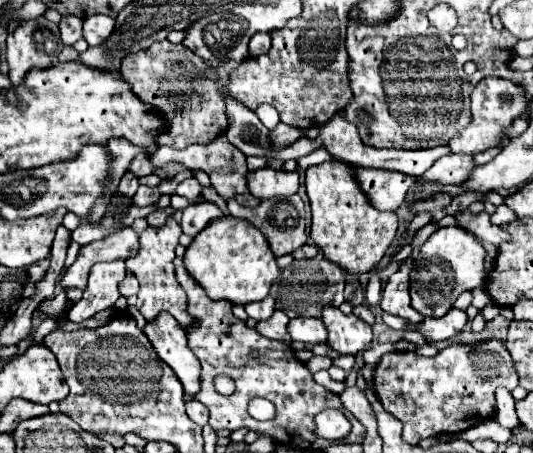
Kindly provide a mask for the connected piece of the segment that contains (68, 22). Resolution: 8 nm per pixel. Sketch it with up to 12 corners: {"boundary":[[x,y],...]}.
{"boundary":[[64,16],[60,34],[64,44],[82,38],[82,18]]}

